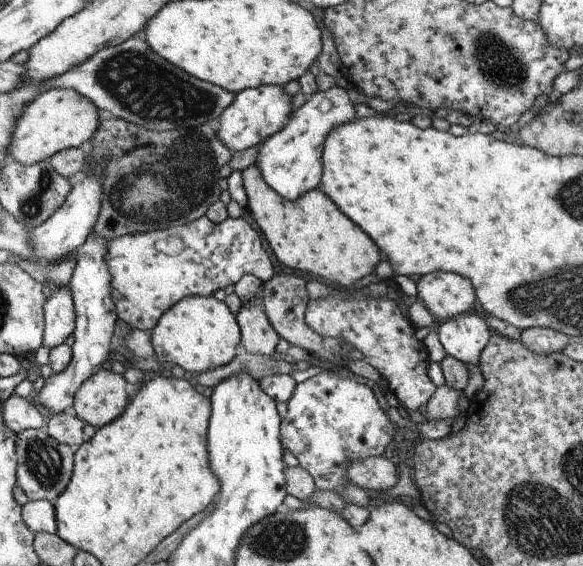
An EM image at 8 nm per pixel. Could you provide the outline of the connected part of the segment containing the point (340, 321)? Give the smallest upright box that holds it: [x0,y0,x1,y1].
[305,296,438,415]

